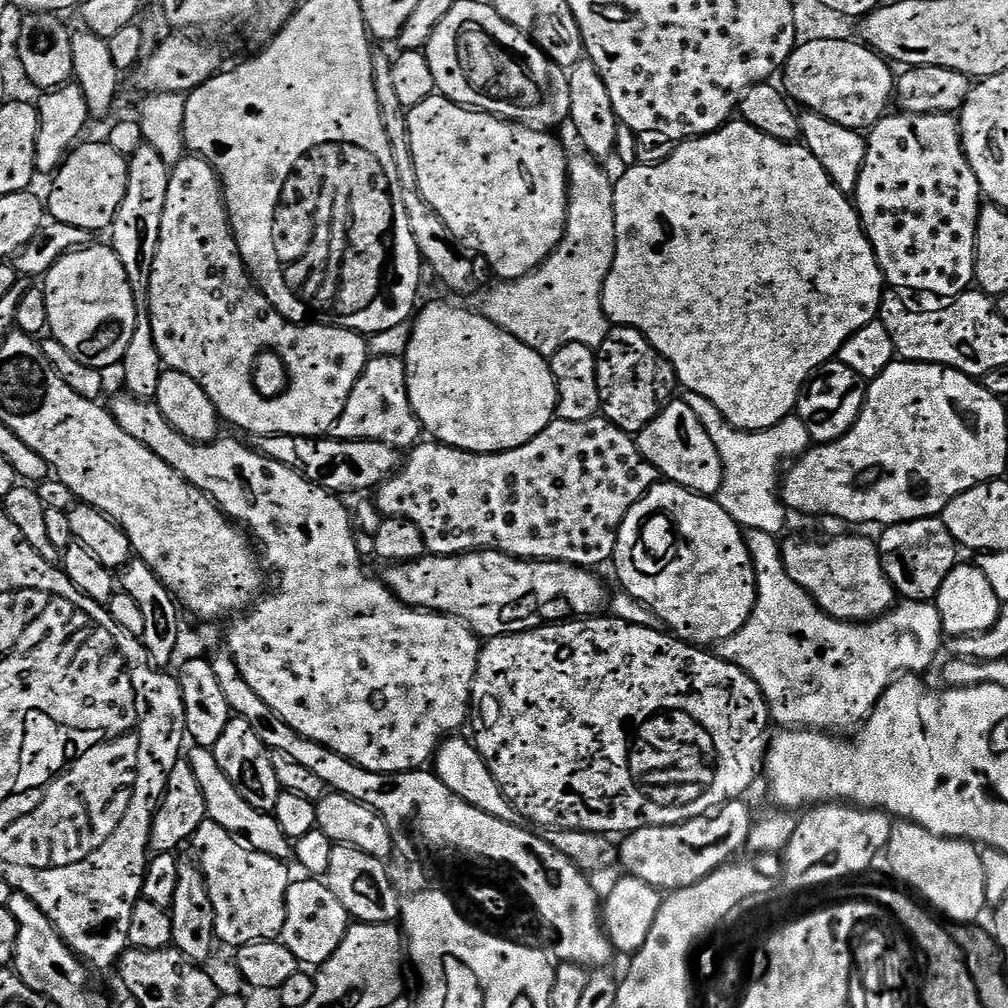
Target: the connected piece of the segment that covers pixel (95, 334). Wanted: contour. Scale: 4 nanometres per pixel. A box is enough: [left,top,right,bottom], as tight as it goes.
[42,242,136,370]

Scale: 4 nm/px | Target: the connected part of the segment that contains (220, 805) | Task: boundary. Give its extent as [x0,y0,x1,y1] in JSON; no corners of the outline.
[188,745,293,862]

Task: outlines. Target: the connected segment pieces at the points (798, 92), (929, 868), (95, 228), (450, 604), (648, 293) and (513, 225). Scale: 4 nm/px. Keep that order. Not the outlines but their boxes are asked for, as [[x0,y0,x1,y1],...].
[[783,39,896,130],[887,822,986,924],[46,142,128,234],[382,552,610,638],[601,118,886,432],[408,95,570,281]]

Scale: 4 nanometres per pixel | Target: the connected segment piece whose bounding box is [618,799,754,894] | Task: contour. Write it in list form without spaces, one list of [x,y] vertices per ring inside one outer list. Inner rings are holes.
[[[743,799],[730,800],[715,814],[699,816],[693,820],[687,820],[681,824],[667,824],[666,826],[654,826],[653,828],[639,828],[637,832],[627,833],[624,841],[618,844],[618,864],[624,867],[624,872],[629,876],[646,882],[661,893],[677,892],[679,888],[694,886],[694,882],[702,882],[702,878],[716,872],[733,859],[732,856],[739,848],[743,849],[750,838],[750,830],[754,823],[754,815],[744,805]]]

